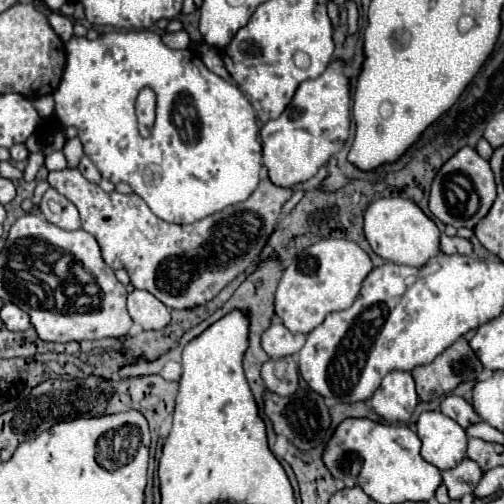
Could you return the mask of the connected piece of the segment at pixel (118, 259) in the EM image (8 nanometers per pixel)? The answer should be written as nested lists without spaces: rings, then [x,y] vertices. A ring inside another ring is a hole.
[[[76,168],[50,172],[48,182],[52,188],[56,188],[62,196],[66,196],[78,208],[80,218],[82,218],[82,228],[96,238],[96,242],[100,244],[102,258],[110,268],[126,270],[134,288],[148,290],[150,294],[160,298],[160,302],[164,302],[168,308],[186,310],[186,308],[196,308],[196,306],[210,302],[226,284],[230,284],[234,278],[244,274],[250,268],[250,264],[254,264],[258,260],[262,248],[266,246],[266,234],[270,238],[270,234],[274,232],[282,204],[286,200],[290,200],[294,188],[314,190],[314,186],[318,186],[324,180],[324,174],[326,174],[326,168],[320,168],[320,172],[314,178],[300,182],[300,184],[294,184],[292,188],[276,186],[268,176],[264,176],[260,180],[260,186],[256,188],[256,192],[248,200],[238,202],[234,206],[228,206],[222,212],[210,214],[210,216],[206,216],[194,224],[164,222],[162,218],[158,218],[148,208],[148,204],[140,196],[136,196],[136,194],[126,196],[120,192],[108,194],[98,184],[88,182]]]

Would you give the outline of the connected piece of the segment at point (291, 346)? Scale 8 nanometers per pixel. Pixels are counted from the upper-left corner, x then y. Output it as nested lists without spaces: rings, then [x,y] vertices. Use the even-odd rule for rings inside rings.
[[[276,320],[276,324],[272,324],[264,334],[262,334],[262,346],[266,350],[266,354],[272,360],[284,358],[284,356],[292,356],[296,354],[306,342],[304,334],[294,334],[290,332],[282,320]]]

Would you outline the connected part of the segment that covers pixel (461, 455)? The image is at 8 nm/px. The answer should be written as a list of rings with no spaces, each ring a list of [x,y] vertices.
[[[422,412],[418,422],[422,458],[440,470],[458,466],[466,458],[466,430],[442,412]]]

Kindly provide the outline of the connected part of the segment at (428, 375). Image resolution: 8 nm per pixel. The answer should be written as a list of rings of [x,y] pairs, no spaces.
[[[460,338],[450,348],[446,348],[432,364],[416,366],[412,370],[412,376],[420,400],[430,402],[452,392],[460,382],[476,380],[482,370],[484,366],[470,344]]]

